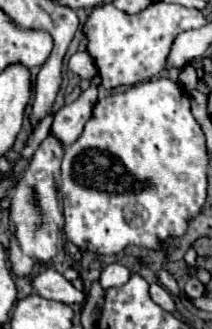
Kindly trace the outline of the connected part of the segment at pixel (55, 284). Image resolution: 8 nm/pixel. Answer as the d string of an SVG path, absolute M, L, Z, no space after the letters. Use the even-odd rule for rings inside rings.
M44 269L42 273L32 277L32 293L44 297L44 299L54 299L62 303L84 303L86 295L78 291L70 281L64 279L56 269Z

